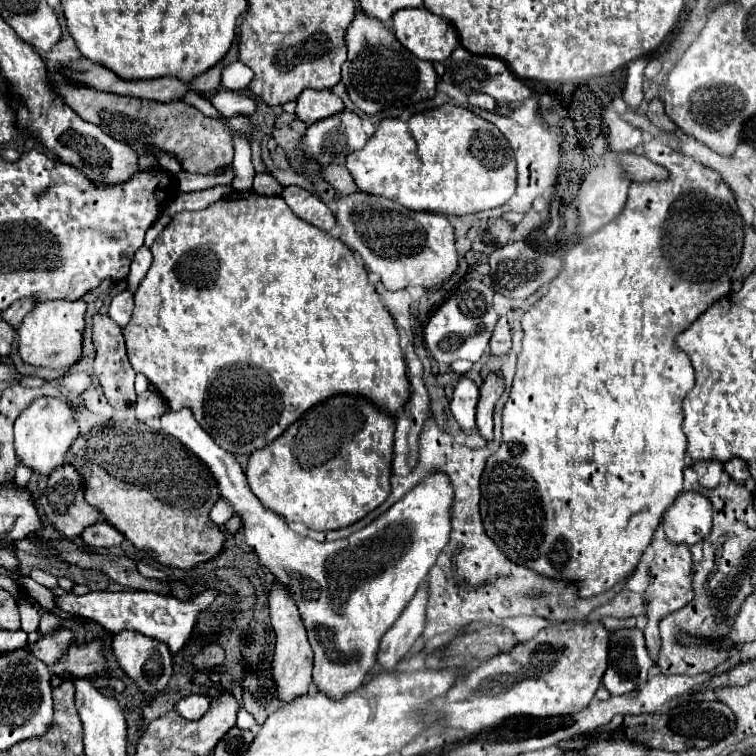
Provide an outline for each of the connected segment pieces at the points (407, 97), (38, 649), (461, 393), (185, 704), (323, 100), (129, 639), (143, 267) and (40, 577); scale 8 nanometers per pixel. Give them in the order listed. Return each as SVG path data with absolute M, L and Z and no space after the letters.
M357 13L345 35L347 61L343 63L343 83L351 101L367 115L379 113L391 107L413 105L435 95L437 73L431 61L423 61L407 51L391 29L379 19Z
M57 629L51 635L41 635L37 639L37 643L27 645L27 647L33 655L37 655L47 665L57 665L73 643L75 643L75 633L73 631Z
M461 379L453 391L451 411L463 431L475 431L475 407L479 401L479 387L471 379Z
M189 695L189 697L179 699L173 709L183 719L197 721L197 719L201 719L207 713L207 709L209 709L209 697L205 697L205 695Z
M303 91L297 99L295 115L305 123L313 125L315 121L321 121L329 115L335 115L343 111L343 101L333 91Z
M137 631L113 635L113 655L119 667L133 677L143 691L161 691L173 675L169 647Z
M141 247L141 251L133 257L133 263L131 263L131 273L127 277L127 289L129 291L135 291L141 283L141 279L145 277L147 269L151 265L151 251L147 247Z
M35 569L32 570L29 575L39 583L39 585L43 585L43 587L47 587L47 589L55 589L55 587L57 587L55 575L51 575L51 573L47 573L47 571Z

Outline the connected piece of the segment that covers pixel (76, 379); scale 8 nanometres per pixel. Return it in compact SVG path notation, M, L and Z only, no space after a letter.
M73 373L73 375L69 375L69 377L63 379L63 385L65 385L69 391L73 391L73 393L83 393L83 391L89 389L91 379L89 379L87 373Z

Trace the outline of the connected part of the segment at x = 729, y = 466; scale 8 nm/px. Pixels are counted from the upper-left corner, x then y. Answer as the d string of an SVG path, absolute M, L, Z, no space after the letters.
M729 459L727 463L725 463L725 471L729 473L729 477L731 479L735 479L737 483L745 483L751 475L749 475L749 469L747 469L747 465L741 461L741 459Z

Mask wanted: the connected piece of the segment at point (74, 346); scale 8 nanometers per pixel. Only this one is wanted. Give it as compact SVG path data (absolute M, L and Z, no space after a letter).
M43 301L25 315L17 333L19 333L19 353L21 359L35 367L69 367L79 359L81 353L81 335L85 327L87 303L79 301Z

